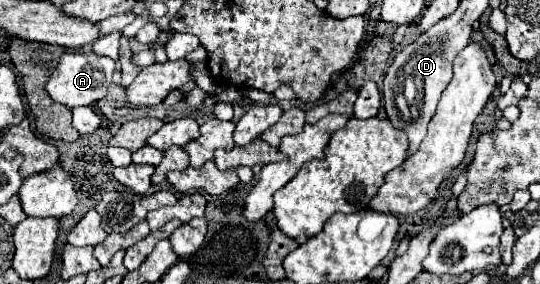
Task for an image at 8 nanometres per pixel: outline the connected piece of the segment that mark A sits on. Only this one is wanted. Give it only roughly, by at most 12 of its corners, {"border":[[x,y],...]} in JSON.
{"border":[[65,52],[45,90],[67,108],[107,94],[115,62]]}

